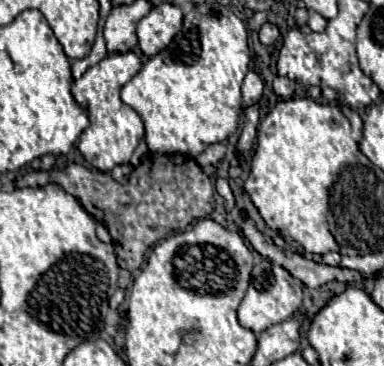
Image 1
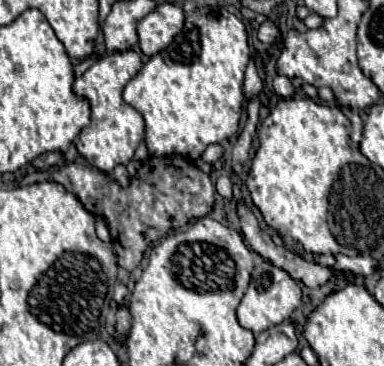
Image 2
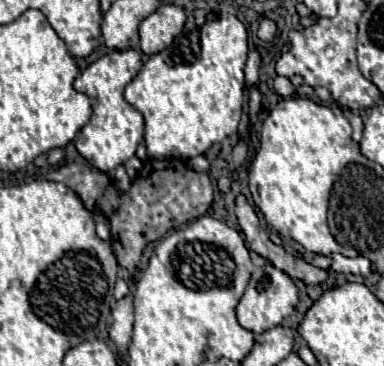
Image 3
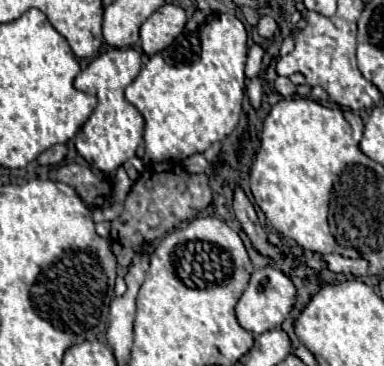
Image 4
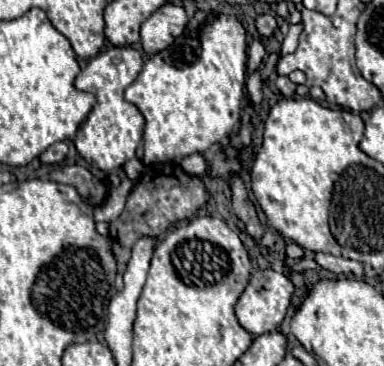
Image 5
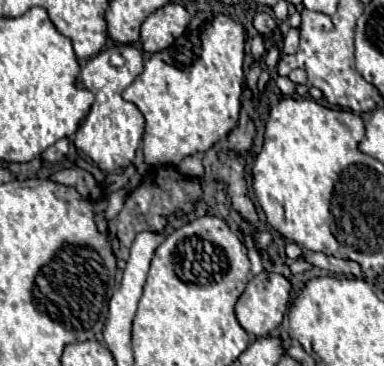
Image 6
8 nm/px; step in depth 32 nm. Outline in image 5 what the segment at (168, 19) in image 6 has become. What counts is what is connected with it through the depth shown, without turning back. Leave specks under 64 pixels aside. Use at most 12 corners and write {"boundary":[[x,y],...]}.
{"boundary":[[164,4],[140,28],[144,52],[162,52],[184,32],[182,6]]}

